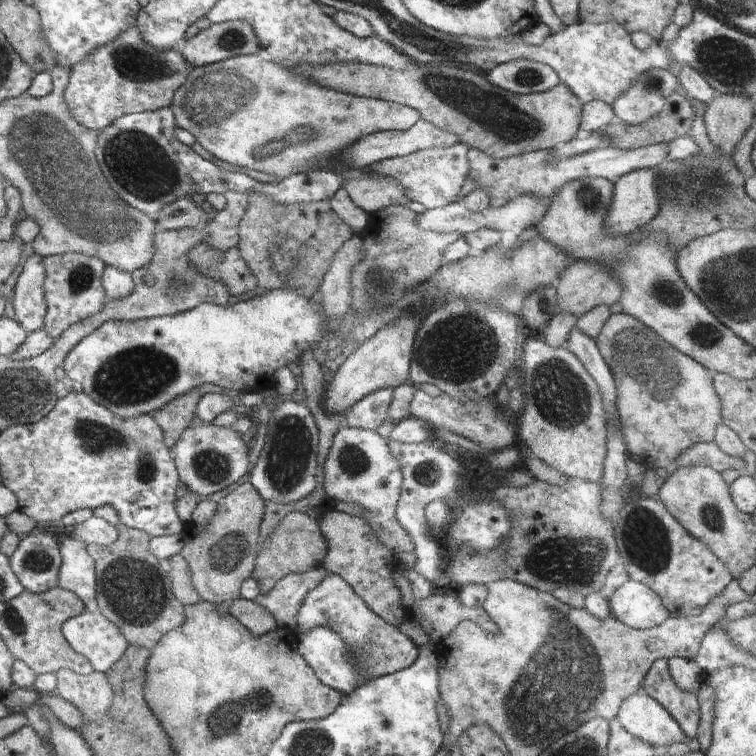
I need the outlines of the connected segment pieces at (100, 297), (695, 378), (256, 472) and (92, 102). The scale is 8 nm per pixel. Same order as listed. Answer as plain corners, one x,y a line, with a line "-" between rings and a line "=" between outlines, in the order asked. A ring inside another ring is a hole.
80,253
48,255
44,258
45,266
45,299
47,311
43,329
52,339
60,339
74,323
100,312
107,302
107,294
102,286
102,275
105,270
103,260
=
612,313
601,328
600,334
596,338
596,342
601,355
610,367
614,382
617,386
617,410
621,425
623,426
623,439
625,440
627,449
631,455
640,457
641,461
646,464
648,468
664,467
665,469
671,469
673,460
677,459
681,455
681,452
685,451
689,446
692,446
694,443
711,443
715,439
717,426
722,424
722,403
718,398
718,393
715,391
713,385
714,372
711,372
688,355
681,353
677,348
674,348
670,343
667,343
655,330
652,330
640,319
633,317
628,313
=
280,400
272,410
274,416
268,424
268,434
264,440
264,452
260,454
260,460
256,462
252,472
250,472
250,482
265,502
270,500
274,504
292,504
305,499
316,488
319,430
314,415
304,403
=
134,22
127,31
90,51
82,64
71,68
64,97
70,112
81,125
91,131
101,131
121,116
170,107
174,93
186,82
192,68
193,66
175,47
168,50
151,47
151,44
143,39
139,26

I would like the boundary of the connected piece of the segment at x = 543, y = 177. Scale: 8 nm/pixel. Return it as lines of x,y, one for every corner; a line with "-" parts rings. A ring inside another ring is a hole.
688,135
677,137
667,143
657,143
637,149
618,149
612,146
600,146
582,154
557,157
554,150
532,151
511,157
495,159
487,152
470,148
467,152
469,176
479,182
477,189
488,187
491,190
489,206
502,208
506,203
523,196
534,197
537,201
546,201
559,191
567,182
584,177
604,177
616,182
618,177
638,169
654,169
661,162
685,159
700,154
694,139

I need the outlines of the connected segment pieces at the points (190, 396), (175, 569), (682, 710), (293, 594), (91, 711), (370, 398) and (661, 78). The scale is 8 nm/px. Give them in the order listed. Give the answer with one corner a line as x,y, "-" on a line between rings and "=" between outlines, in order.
194,387
184,394
175,396
162,408
152,412
163,430
164,440
169,448
177,442
185,428
196,422
195,412
200,399
198,387
=
181,556
169,560
165,567
171,578
173,595
183,605
195,605
201,601
200,593
195,589
192,582
191,568
=
658,659
652,663
641,684
641,691
659,702
670,713
689,742
697,738
701,715
698,692
687,691
675,683
667,660
=
319,564
300,574
287,574
267,595
260,595
254,601
270,612
280,627
292,631
297,626
297,614
306,595
320,584
327,573
=
63,668
55,672
57,687
55,694
73,704
84,718
102,722
108,718
114,700
114,691
110,686
107,673
92,671
81,675
=
375,390
361,398
345,416
343,426
375,431
384,420
389,419
388,411
393,401
393,390
=
652,69
630,84
613,105
615,116
631,125
642,125
656,116
672,92
678,90
676,77
668,69

